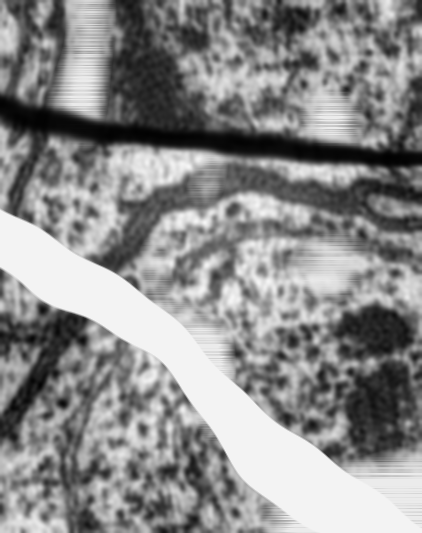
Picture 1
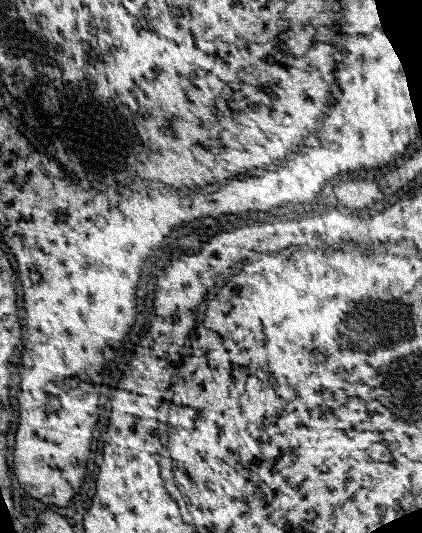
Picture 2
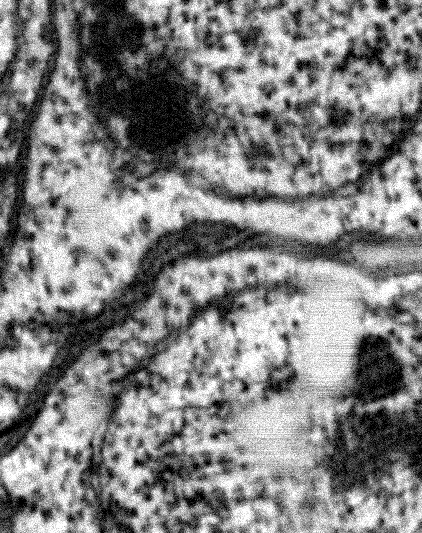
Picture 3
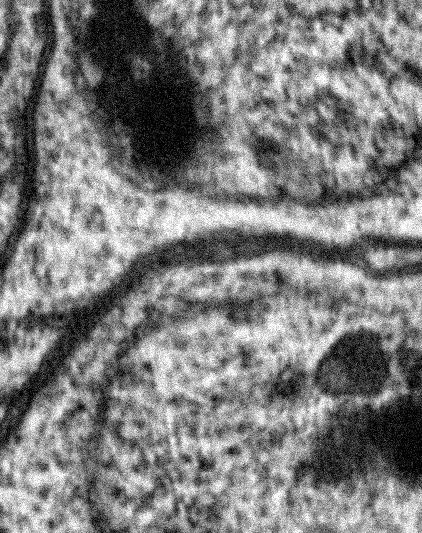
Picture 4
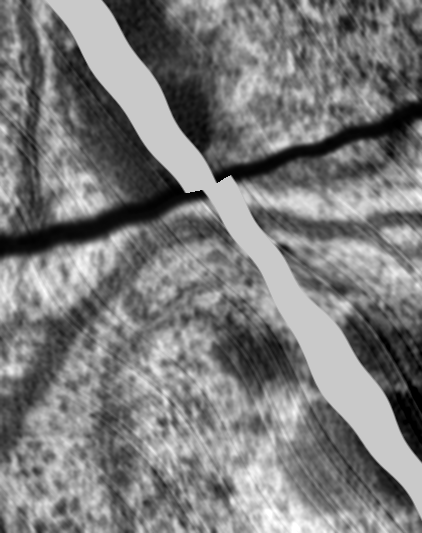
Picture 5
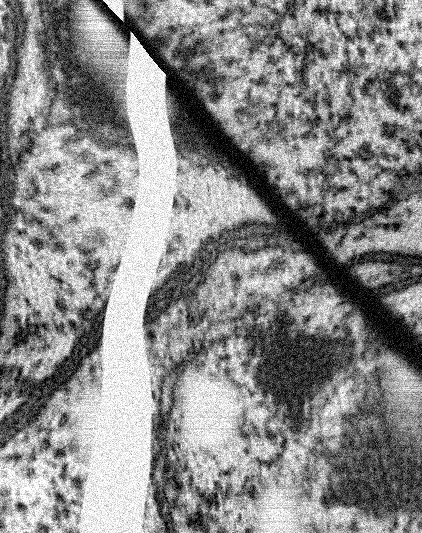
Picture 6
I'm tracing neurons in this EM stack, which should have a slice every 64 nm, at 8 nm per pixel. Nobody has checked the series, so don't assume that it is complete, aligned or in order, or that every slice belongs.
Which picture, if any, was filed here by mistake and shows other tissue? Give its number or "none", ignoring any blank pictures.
none

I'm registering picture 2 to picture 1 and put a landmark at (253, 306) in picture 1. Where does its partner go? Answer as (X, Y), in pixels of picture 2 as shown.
(268, 319)

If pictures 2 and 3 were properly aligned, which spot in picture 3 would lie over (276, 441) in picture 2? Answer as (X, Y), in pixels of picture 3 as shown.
(207, 448)

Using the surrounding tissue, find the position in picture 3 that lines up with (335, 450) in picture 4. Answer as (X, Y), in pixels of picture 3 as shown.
(348, 454)

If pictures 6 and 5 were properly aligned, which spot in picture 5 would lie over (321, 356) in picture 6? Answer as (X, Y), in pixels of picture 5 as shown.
(275, 352)

